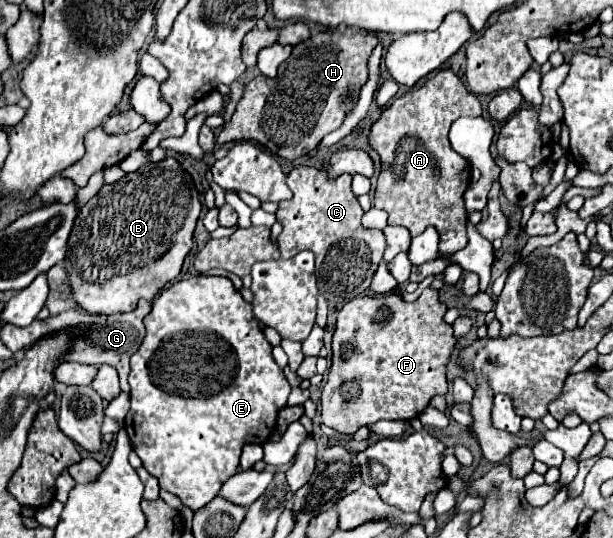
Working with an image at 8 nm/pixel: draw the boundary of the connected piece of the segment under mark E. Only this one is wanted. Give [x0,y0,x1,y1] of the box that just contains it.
[123,274,291,510]

